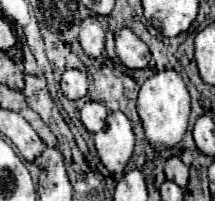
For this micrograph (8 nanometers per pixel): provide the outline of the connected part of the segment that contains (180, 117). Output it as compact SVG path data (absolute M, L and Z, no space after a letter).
M174 69L158 71L144 81L144 85L140 87L140 93L138 93L138 105L136 107L138 107L138 115L142 119L142 125L144 125L146 139L156 149L174 147L176 143L182 141L186 127L188 127L190 101L192 99L190 99L188 87L186 87L184 79L180 77L180 73L174 71Z

